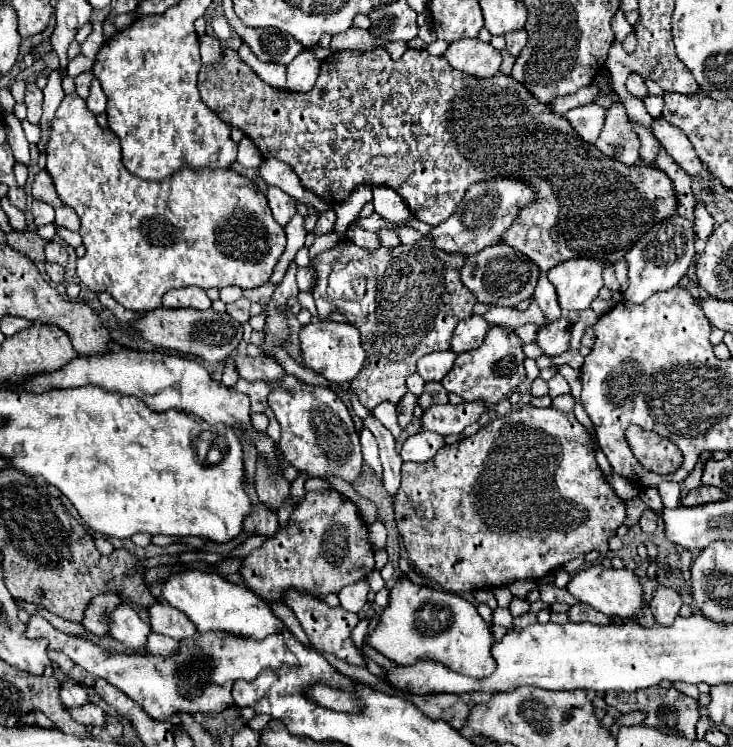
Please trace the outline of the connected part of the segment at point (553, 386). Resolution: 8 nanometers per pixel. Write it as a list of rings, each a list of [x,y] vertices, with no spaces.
[[[554,372],[554,376],[548,380],[548,386],[550,386],[550,398],[570,392],[570,386],[568,386],[568,382],[564,380],[564,376],[560,372]]]

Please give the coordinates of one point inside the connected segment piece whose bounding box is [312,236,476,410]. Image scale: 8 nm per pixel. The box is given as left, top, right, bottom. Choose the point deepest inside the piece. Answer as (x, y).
(406, 301)

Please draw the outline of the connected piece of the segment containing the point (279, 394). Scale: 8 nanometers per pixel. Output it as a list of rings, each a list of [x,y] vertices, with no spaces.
[[[302,384],[294,390],[274,388],[268,404],[282,426],[278,448],[288,464],[292,464],[298,472],[306,472],[310,478],[336,476],[348,484],[358,480],[364,462],[358,432],[348,408],[332,390],[310,384]]]

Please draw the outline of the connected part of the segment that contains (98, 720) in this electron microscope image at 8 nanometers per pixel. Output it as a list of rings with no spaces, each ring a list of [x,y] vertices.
[[[86,704],[82,710],[70,710],[70,714],[74,716],[76,722],[84,724],[84,726],[98,726],[98,728],[106,728],[106,712],[96,706],[96,704]]]

